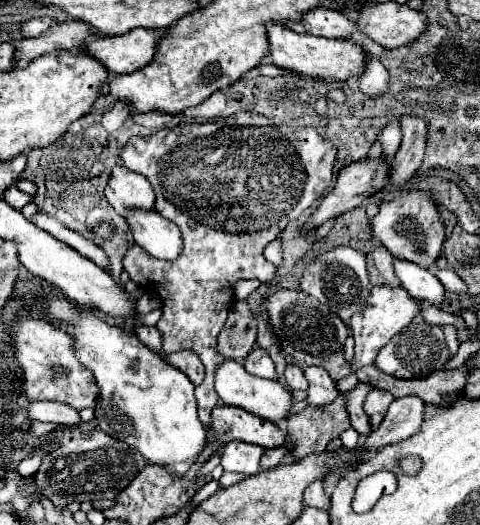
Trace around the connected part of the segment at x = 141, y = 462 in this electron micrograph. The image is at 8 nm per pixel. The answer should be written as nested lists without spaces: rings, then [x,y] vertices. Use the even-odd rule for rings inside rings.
[[[79,425],[57,427],[37,445],[33,445],[33,453],[41,447],[53,445],[51,451],[43,457],[41,467],[33,475],[39,493],[49,499],[55,507],[63,507],[69,503],[83,503],[95,499],[115,499],[131,481],[137,471],[141,471],[147,461],[139,451],[133,451],[127,443],[113,439],[111,435],[93,429],[89,437],[85,437]]]

